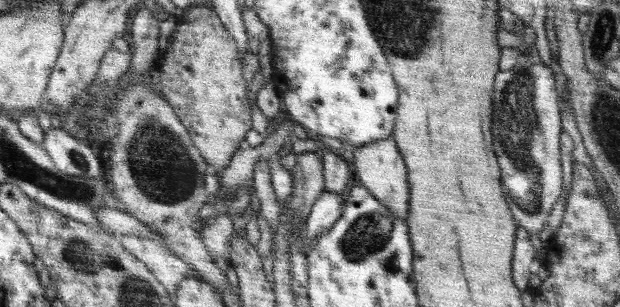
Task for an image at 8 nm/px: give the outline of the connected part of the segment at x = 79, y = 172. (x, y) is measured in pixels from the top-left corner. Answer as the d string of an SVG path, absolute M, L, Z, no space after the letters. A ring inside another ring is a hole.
M53 128L44 132L43 147L49 152L55 166L67 175L80 178L96 178L100 173L100 163L94 157L90 145L80 143L70 132Z

